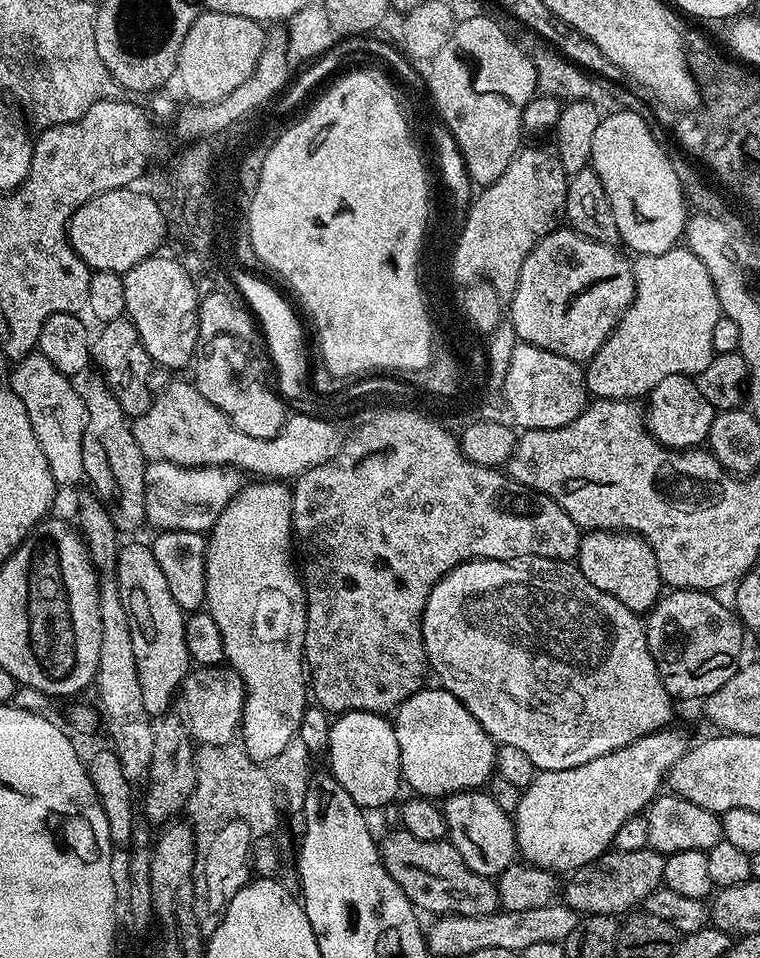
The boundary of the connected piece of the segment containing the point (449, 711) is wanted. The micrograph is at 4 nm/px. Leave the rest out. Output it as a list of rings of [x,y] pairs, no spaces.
[[[425,686],[402,702],[394,713],[394,727],[400,751],[400,774],[405,785],[412,787],[417,796],[447,798],[453,792],[480,790],[491,781],[496,772],[497,743],[480,725],[478,718],[466,710],[466,706],[454,694],[442,686]]]

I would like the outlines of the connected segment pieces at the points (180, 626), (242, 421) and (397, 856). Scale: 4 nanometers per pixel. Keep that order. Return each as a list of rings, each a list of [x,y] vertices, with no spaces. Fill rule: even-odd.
[[[125,543],[116,556],[116,577],[120,597],[130,618],[130,638],[134,638],[134,662],[138,666],[138,682],[142,688],[142,702],[149,717],[169,715],[174,697],[180,691],[184,677],[190,671],[186,650],[184,621],[186,614],[170,595],[166,578],[147,543]]]
[[[210,293],[200,301],[194,383],[202,398],[214,402],[214,406],[218,406],[242,434],[250,434],[250,438],[274,438],[284,425],[286,404],[256,373],[256,364],[248,357],[248,352],[256,348],[258,328],[248,308],[240,304],[239,308],[231,298],[229,293]]]
[[[395,831],[379,841],[380,857],[413,908],[421,913],[436,912],[437,917],[491,916],[497,911],[497,885],[487,876],[474,874],[456,847],[444,840],[422,842],[414,834]]]

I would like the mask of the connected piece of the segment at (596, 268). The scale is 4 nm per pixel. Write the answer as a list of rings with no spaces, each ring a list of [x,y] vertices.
[[[561,226],[546,238],[542,238],[538,246],[534,246],[530,254],[526,254],[521,273],[518,274],[518,286],[510,301],[510,323],[516,331],[517,341],[533,344],[554,354],[562,354],[562,358],[577,362],[592,360],[608,335],[616,329],[616,324],[625,310],[636,299],[633,261],[627,260],[618,249],[619,247],[610,244],[594,242],[567,226]]]

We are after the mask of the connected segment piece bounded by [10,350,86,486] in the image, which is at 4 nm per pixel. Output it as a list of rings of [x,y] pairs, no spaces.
[[[33,350],[26,358],[15,361],[10,379],[14,394],[18,394],[18,398],[22,398],[22,406],[26,406],[30,426],[34,426],[38,446],[42,446],[42,454],[46,454],[50,474],[57,485],[83,481],[82,438],[86,430],[86,406],[81,389],[76,389],[72,385],[75,383],[61,374],[54,362],[50,362],[50,358],[43,356],[39,350]]]

